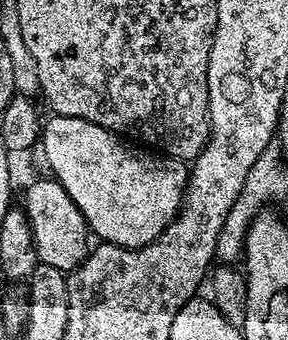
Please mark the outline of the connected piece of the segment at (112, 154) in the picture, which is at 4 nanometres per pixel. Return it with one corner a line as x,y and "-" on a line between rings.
52,115
49,123
42,127
42,145
44,143
44,159
56,182
66,189
66,193
78,205
84,219
88,222
91,234
97,240
113,243
119,247
145,247
152,243
175,219
180,204
184,201
184,189
188,186
189,168
185,160
171,157
139,155
127,147
127,142
115,131
107,131
94,121
86,121
82,117
66,117

